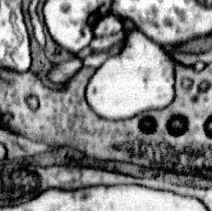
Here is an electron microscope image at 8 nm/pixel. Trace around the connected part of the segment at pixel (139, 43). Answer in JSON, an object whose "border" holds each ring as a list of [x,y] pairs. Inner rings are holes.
{"border":[[[124,21],[124,27],[134,29],[126,31],[124,49],[118,55],[108,57],[106,63],[96,69],[86,89],[88,105],[104,119],[130,119],[142,111],[163,109],[172,103],[175,96],[174,59],[144,33],[136,31],[132,21]]]}

